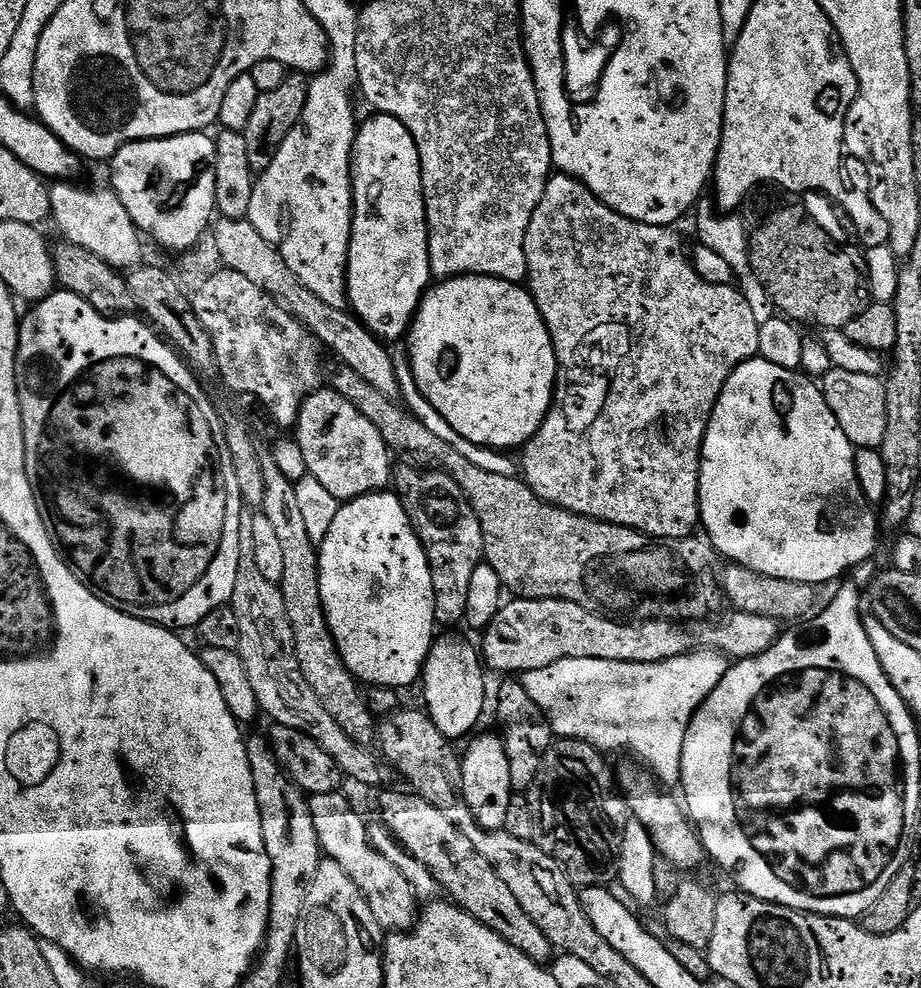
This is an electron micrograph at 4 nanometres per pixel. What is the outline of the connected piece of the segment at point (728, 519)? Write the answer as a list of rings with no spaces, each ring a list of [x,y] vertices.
[[[753,358],[747,360],[744,364],[739,364],[738,367],[732,371],[730,378],[726,382],[726,386],[722,390],[722,394],[718,398],[718,402],[712,411],[712,417],[708,423],[708,429],[704,435],[704,451],[700,462],[700,524],[705,528],[707,539],[710,541],[713,548],[721,557],[725,556],[725,561],[741,564],[743,568],[754,570],[763,576],[770,578],[786,578],[790,582],[802,582],[803,584],[810,584],[813,586],[821,586],[820,584],[828,584],[831,580],[839,578],[843,572],[848,572],[851,568],[856,568],[859,564],[864,564],[876,552],[876,524],[878,528],[878,516],[874,513],[873,505],[868,503],[868,499],[862,494],[862,486],[858,482],[858,474],[856,473],[856,453],[857,449],[853,447],[850,439],[843,433],[842,426],[839,425],[838,418],[834,416],[834,411],[830,410],[827,405],[826,398],[821,385],[815,379],[809,378],[804,375],[803,371],[794,369],[783,369],[782,366],[776,366],[773,362],[768,362],[761,358]]]

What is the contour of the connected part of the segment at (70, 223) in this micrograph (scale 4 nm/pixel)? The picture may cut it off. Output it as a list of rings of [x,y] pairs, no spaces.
[[[58,182],[49,189],[52,220],[55,221],[63,239],[82,246],[97,254],[112,268],[132,270],[142,263],[142,236],[118,198],[116,192],[104,186],[98,190],[72,185],[72,182]]]

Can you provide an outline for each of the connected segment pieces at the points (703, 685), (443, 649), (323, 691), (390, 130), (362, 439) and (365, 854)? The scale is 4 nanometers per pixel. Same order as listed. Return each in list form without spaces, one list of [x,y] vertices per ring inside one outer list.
[[[693,650],[687,652],[685,656],[678,658],[670,658],[662,662],[650,662],[649,664],[635,664],[634,662],[614,662],[613,660],[603,660],[602,658],[566,658],[562,662],[554,662],[554,666],[542,666],[542,670],[530,670],[523,673],[522,683],[526,694],[530,694],[530,698],[534,698],[534,702],[547,716],[549,724],[552,725],[552,731],[557,737],[568,740],[585,740],[588,744],[593,744],[596,748],[601,748],[604,752],[633,752],[638,759],[641,760],[643,767],[661,785],[673,786],[679,785],[680,771],[682,770],[682,746],[686,742],[686,730],[690,726],[692,717],[696,715],[696,711],[704,703],[704,699],[710,695],[718,686],[718,682],[722,682],[722,678],[727,674],[730,667],[729,657],[722,652],[713,652],[711,650]]]
[[[448,634],[433,641],[424,662],[425,709],[444,737],[456,742],[468,735],[478,724],[486,704],[484,664],[479,651],[464,638]]]
[[[262,450],[259,454],[262,462],[263,481],[266,498],[262,516],[274,526],[282,545],[282,555],[286,570],[278,585],[285,599],[286,615],[293,628],[293,642],[296,645],[296,658],[306,682],[318,696],[326,713],[357,743],[368,746],[377,739],[378,720],[363,700],[358,681],[340,656],[340,648],[332,637],[328,619],[324,613],[324,603],[320,593],[320,558],[317,541],[310,538],[306,522],[298,510],[298,494],[295,483],[287,480],[272,456],[271,451]]]
[[[372,114],[357,127],[352,147],[348,304],[373,336],[400,342],[409,335],[416,309],[433,280],[418,146],[398,118]]]
[[[321,390],[306,398],[300,408],[294,439],[302,448],[308,467],[307,475],[318,478],[318,482],[322,482],[322,486],[326,486],[336,500],[356,500],[391,485],[388,483],[392,480],[394,456],[388,443],[382,434],[378,434],[374,422],[370,422],[370,418],[362,418],[362,414],[337,392]]]
[[[331,792],[311,797],[308,806],[310,814],[314,818],[314,830],[318,830],[318,842],[323,855],[329,860],[338,862],[338,866],[342,866],[342,870],[346,870],[346,874],[350,874],[354,886],[358,886],[358,890],[362,890],[362,894],[370,902],[370,910],[374,910],[374,918],[378,918],[378,922],[392,934],[407,932],[413,928],[422,911],[422,904],[416,895],[414,886],[410,886],[406,874],[402,874],[402,870],[398,866],[394,866],[394,862],[390,862],[390,858],[383,856],[372,845],[369,825],[364,825],[363,818],[352,809],[351,802],[344,797],[344,794]]]

